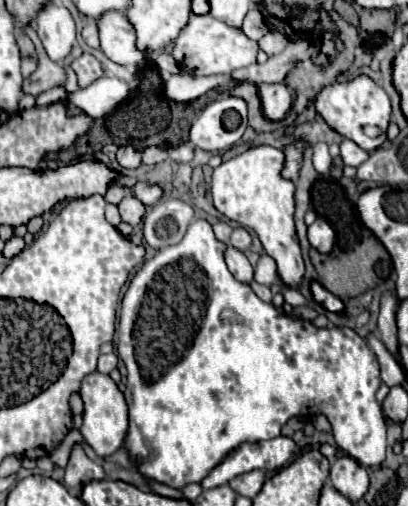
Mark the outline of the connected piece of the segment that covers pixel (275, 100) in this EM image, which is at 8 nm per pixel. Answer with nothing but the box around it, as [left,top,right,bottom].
[258,83,292,121]

